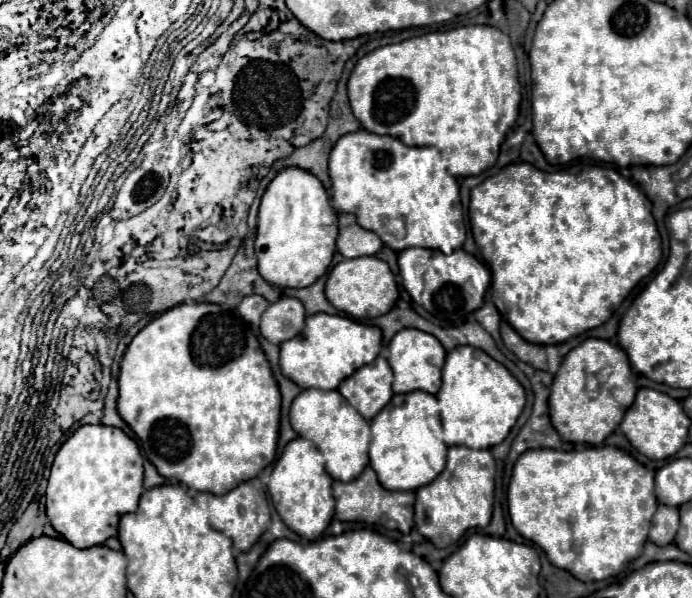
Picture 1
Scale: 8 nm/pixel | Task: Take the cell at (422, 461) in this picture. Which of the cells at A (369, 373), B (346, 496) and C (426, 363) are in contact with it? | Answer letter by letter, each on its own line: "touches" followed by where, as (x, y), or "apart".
A: touches (383, 407)
B: touches (382, 484)
C: touches (414, 390)

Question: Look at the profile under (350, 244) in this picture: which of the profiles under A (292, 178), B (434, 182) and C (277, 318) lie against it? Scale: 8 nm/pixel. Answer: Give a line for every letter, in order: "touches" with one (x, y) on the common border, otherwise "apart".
A: touches (338, 231)
B: touches (363, 227)
C: apart

